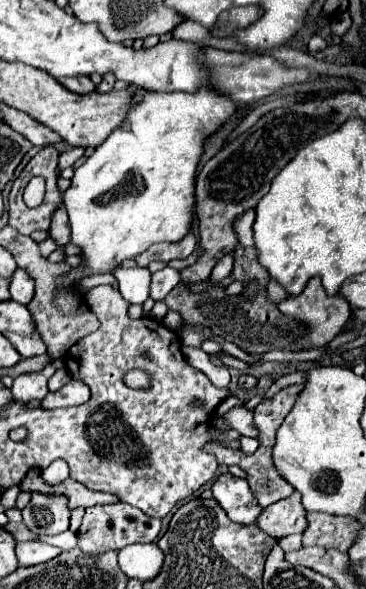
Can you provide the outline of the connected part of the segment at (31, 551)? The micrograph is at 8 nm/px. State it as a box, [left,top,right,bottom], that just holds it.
[16,542,62,566]

